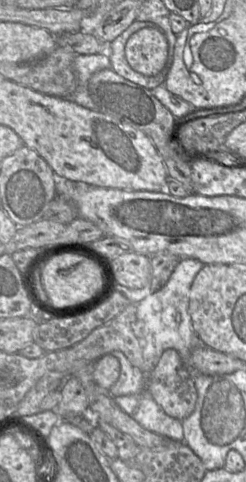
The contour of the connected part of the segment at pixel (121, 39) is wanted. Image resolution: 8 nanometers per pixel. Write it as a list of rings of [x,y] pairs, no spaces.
[[[134,21],[121,35],[119,35],[112,42],[103,44],[107,48],[106,54],[110,59],[111,69],[113,69],[115,73],[141,87],[153,90],[158,86],[164,86],[167,74],[173,62],[173,53],[175,48],[169,48],[168,45],[168,50],[170,49],[170,59],[167,59],[165,67],[159,74],[148,77],[134,71],[126,60],[125,45],[133,33],[145,27],[156,26],[151,22]]]

